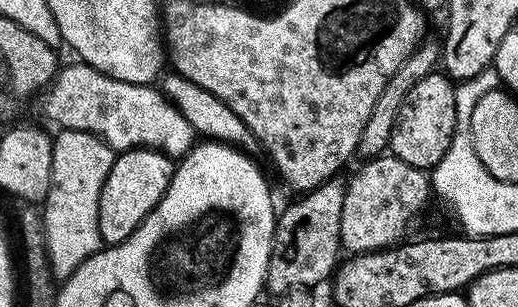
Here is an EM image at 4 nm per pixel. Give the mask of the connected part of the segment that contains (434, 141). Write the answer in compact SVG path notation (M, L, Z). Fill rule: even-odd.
M435 73L416 81L412 93L404 101L390 138L389 150L400 161L413 167L433 169L448 152L456 129L456 117L460 113L458 95L454 92L455 80L445 73Z

